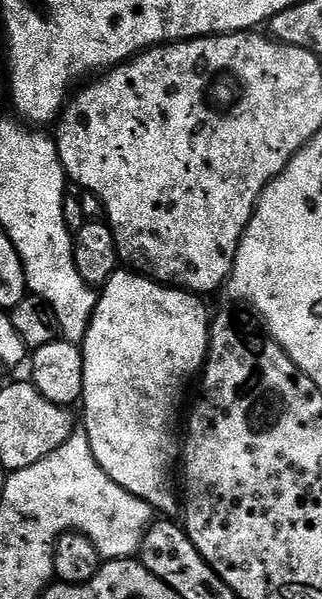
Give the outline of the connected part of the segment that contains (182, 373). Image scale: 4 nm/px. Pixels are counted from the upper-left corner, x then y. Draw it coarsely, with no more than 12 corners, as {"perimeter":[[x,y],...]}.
{"perimeter":[[119,268],[80,343],[91,452],[173,516],[198,295]]}

